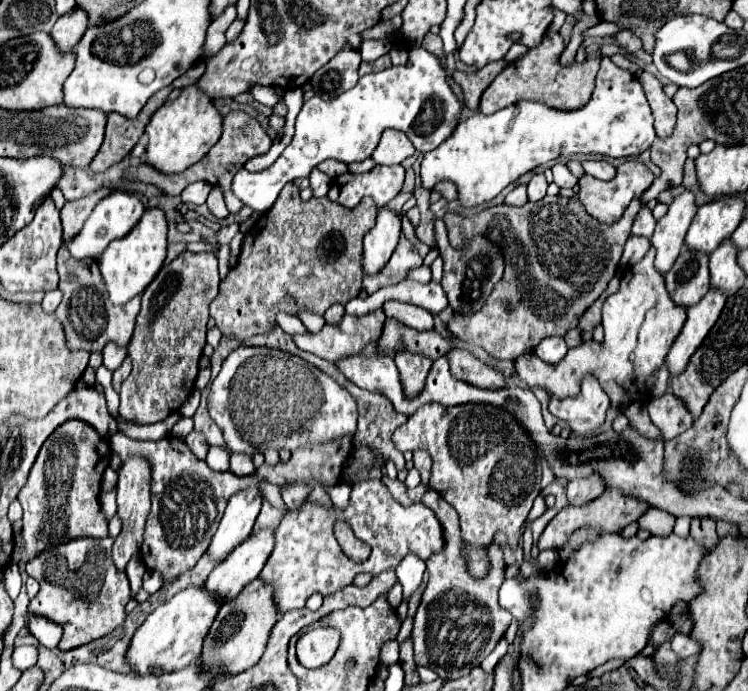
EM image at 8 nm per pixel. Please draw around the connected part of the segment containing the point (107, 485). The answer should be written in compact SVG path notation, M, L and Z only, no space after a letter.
M109 466L104 471L104 476L102 476L102 492L100 492L100 496L110 492L116 486L116 480L118 480L118 474Z

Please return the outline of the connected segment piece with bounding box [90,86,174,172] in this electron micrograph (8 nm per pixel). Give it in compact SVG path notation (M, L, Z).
M168 86L168 88L162 88L160 92L156 92L134 120L126 120L126 116L118 116L118 112L110 112L104 142L102 142L96 158L92 160L90 170L102 172L108 166L120 162L132 150L132 146L138 142L138 138L144 134L144 126L148 124L152 114L168 100L172 90L174 88Z

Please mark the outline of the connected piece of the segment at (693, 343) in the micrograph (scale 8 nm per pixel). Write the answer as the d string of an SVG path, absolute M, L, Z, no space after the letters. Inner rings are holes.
M710 290L698 304L688 308L688 320L666 356L666 368L670 368L670 376L682 374L686 370L692 354L716 324L724 304L726 296L722 296L718 290Z

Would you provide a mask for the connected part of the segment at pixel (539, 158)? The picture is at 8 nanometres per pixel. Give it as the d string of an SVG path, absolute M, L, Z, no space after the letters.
M602 56L592 100L584 108L560 112L540 102L518 102L490 116L476 112L460 122L438 148L424 154L420 168L422 186L432 188L436 182L450 180L458 188L458 204L462 208L482 206L528 170L558 156L570 158L590 152L612 158L638 156L656 138L652 124L650 104L638 78L618 68L608 56Z

